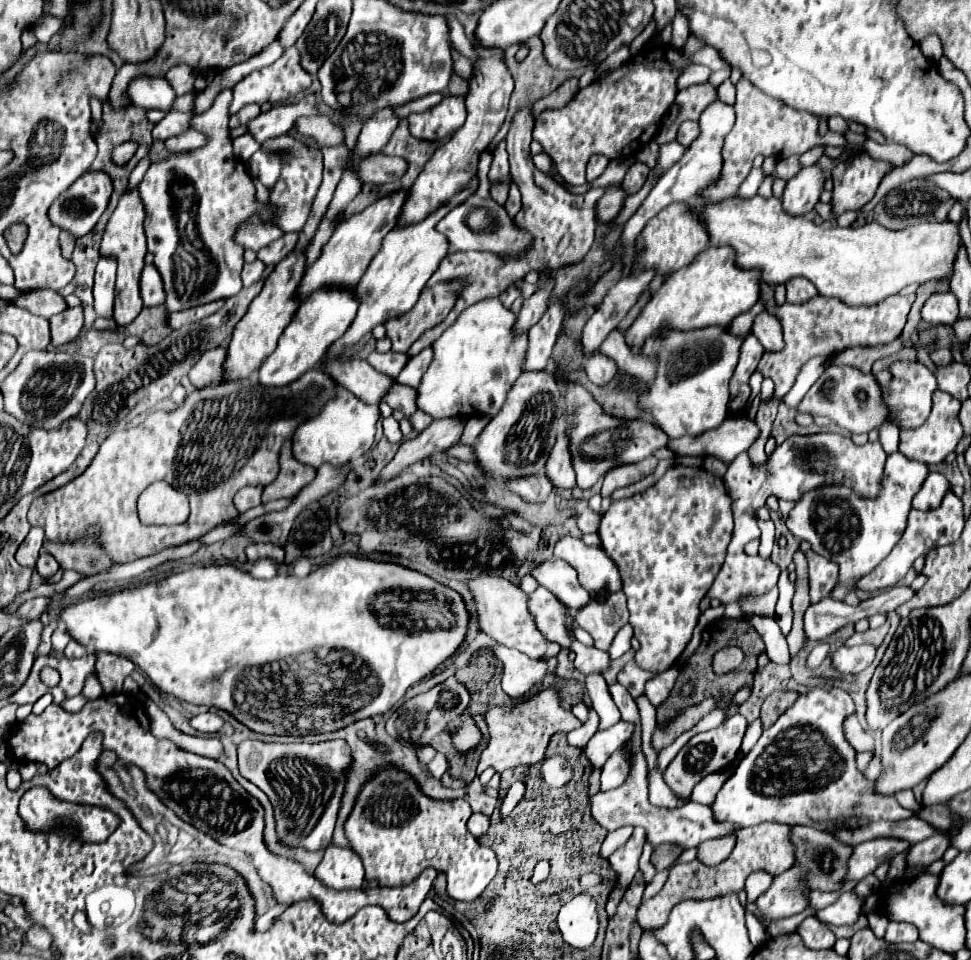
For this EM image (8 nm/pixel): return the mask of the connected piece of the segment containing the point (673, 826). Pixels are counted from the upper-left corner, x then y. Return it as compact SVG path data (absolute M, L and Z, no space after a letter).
M611 684L609 692L621 712L621 720L623 722L631 722L635 726L631 738L627 740L627 750L629 750L629 776L627 780L609 792L597 792L595 796L591 796L591 814L593 818L605 828L605 830L617 830L623 826L641 826L645 829L648 842L653 846L653 850L659 844L673 842L675 846L681 846L683 850L695 848L701 842L709 840L709 838L717 838L717 836L725 836L731 832L737 832L739 826L727 826L721 822L715 822L711 808L697 804L697 802L687 802L683 806L677 808L661 808L661 806L653 806L649 802L649 778L647 778L647 758L641 750L643 742L641 742L641 716L639 716L639 708L633 702L633 696L627 692L625 686L621 684Z

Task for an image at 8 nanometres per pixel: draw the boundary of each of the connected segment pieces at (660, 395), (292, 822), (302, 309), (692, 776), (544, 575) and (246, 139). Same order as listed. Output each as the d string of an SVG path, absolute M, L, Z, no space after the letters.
M703 328L697 332L687 332L687 334L667 334L667 336L653 336L645 342L645 356L659 356L659 372L657 378L647 384L643 390L647 394L641 398L641 406L649 408L653 414L653 420L667 430L669 438L679 438L679 436L699 436L707 430L719 428L723 420L729 416L729 378L737 366L739 360L739 346L743 340L731 336L723 328Z
M245 740L237 746L237 754L241 776L261 788L275 810L279 840L287 846L299 846L313 852L325 850L331 844L343 794L341 770L351 762L349 744L345 740L317 744Z
M323 288L311 294L311 298L301 302L297 308L291 324L281 334L275 352L259 368L259 382L263 386L287 386L299 380L307 370L317 366L327 348L345 334L357 314L357 306L359 304L353 300L353 288Z
M735 714L731 718L727 718L721 726L713 728L713 730L707 730L707 732L699 732L695 734L681 750L679 754L675 756L675 760L667 766L667 770L663 772L663 780L665 784L673 790L673 794L677 798L689 798L695 782L699 782L703 776L715 772L715 770L721 770L723 766L731 764L741 748L741 740L743 740L743 734L745 734L745 728L747 728L747 720L741 716L741 714Z
M555 556L537 566L533 570L533 576L541 586L551 590L565 606L573 610L581 610L583 606L587 606L587 602L591 602L589 592L583 590L577 580L575 568Z
M243 134L239 138L233 138L233 150L235 150L235 156L243 162L247 162L247 158L251 158L251 154L255 150L259 150L261 146L255 142L255 138L251 138L251 134Z

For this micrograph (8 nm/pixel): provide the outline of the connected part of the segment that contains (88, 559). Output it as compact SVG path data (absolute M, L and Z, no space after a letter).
M91 530L91 538L83 546L59 546L45 542L43 548L55 556L63 570L77 570L83 576L93 576L113 566L113 560L93 544L93 538L95 530Z

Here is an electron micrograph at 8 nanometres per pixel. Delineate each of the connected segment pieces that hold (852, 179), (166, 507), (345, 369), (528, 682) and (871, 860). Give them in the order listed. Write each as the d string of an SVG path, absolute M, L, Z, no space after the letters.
M867 152L853 156L833 168L831 212L837 218L847 210L861 210L873 196L885 174L893 164L873 160Z
M153 482L140 494L137 511L140 521L147 525L180 524L189 516L189 498L167 482Z
M329 360L323 362L321 368L331 374L339 386L351 390L355 396L363 398L363 402L379 404L387 390L395 384L395 378L381 374L373 366L369 366L367 360Z
M495 646L491 650L503 664L503 690L513 698L521 698L547 674L551 674L545 660L533 660L527 654L505 646Z
M877 838L877 840L857 844L847 860L847 874L843 882L863 880L865 876L873 874L883 862L889 862L893 856L901 854L907 848L909 842L897 838L881 838L881 840Z

